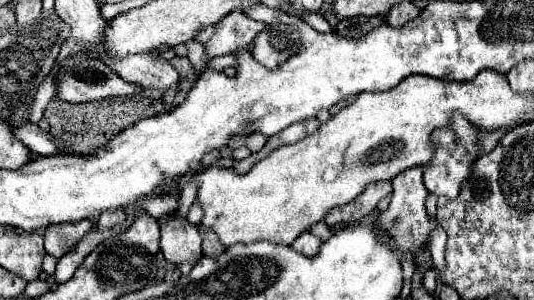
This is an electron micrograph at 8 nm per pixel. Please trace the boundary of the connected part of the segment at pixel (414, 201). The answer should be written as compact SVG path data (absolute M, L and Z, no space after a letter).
M411 167L409 171L403 171L393 179L393 197L391 197L389 209L385 213L381 213L379 225L385 231L385 235L391 239L391 243L395 245L397 251L409 249L411 255L415 255L417 249L427 241L427 237L435 225L435 221L425 211L427 195L429 195L429 191L423 183L423 169L421 167Z

